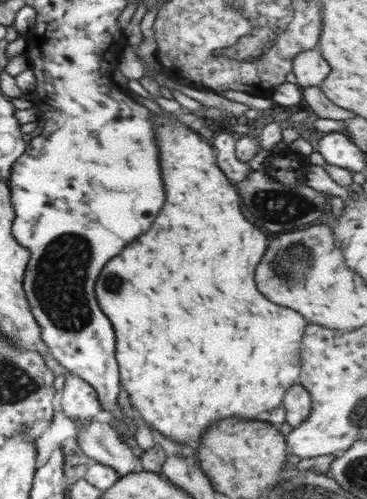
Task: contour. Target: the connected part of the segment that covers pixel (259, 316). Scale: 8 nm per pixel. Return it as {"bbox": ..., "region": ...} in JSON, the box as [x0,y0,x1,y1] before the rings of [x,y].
{"bbox":[95,113,308,446],"region":[[[155,113],[155,142],[157,142],[160,166],[162,166],[162,180],[166,186],[166,202],[164,202],[162,210],[158,212],[154,226],[146,234],[142,234],[142,238],[138,238],[130,246],[126,246],[126,250],[122,250],[122,254],[114,256],[114,260],[110,260],[102,268],[102,274],[98,275],[95,282],[95,295],[98,298],[99,307],[110,318],[114,327],[119,382],[120,386],[123,386],[129,394],[132,406],[140,412],[149,427],[154,428],[172,442],[190,442],[190,445],[194,446],[192,442],[198,442],[200,434],[216,420],[230,418],[230,416],[261,418],[270,410],[276,410],[283,406],[284,394],[299,383],[300,366],[302,366],[300,346],[308,322],[298,312],[294,312],[290,308],[274,306],[274,302],[264,298],[254,284],[254,270],[266,252],[268,241],[270,243],[282,234],[268,232],[268,230],[260,232],[254,224],[248,222],[253,216],[246,206],[240,203],[240,196],[238,196],[236,188],[230,184],[230,180],[217,166],[213,146],[206,143],[205,139],[200,137],[196,131],[180,124],[172,115]]]}

